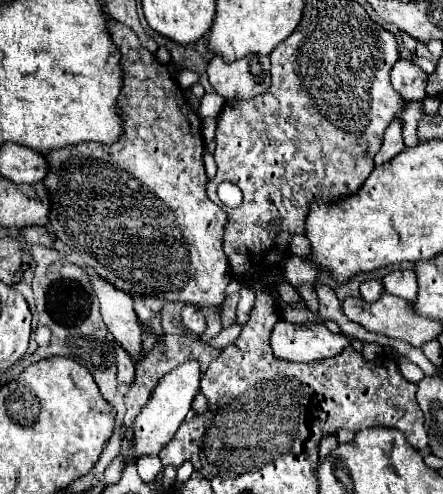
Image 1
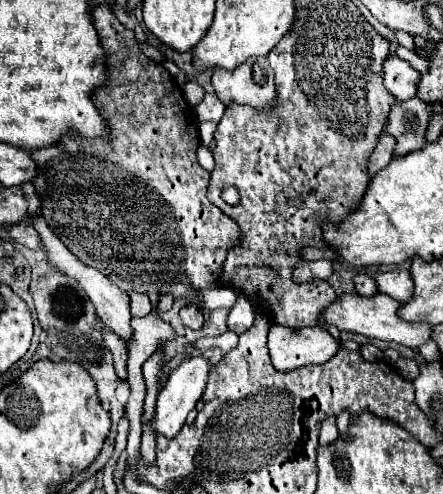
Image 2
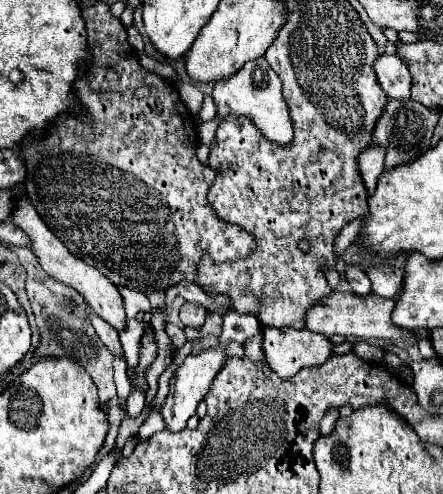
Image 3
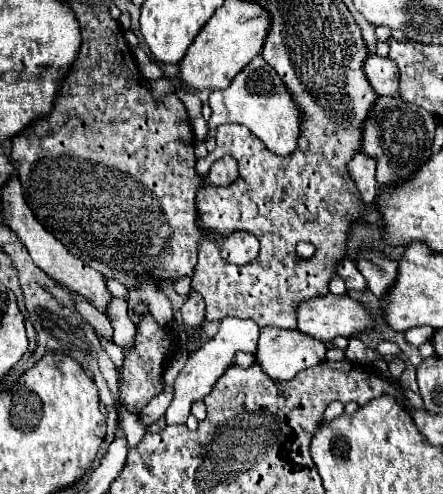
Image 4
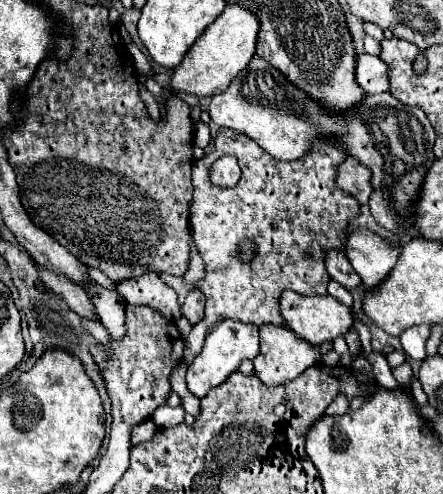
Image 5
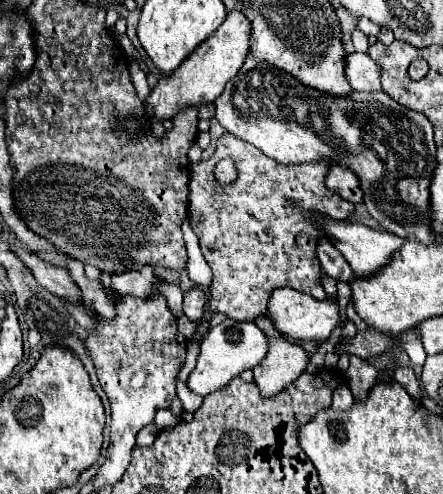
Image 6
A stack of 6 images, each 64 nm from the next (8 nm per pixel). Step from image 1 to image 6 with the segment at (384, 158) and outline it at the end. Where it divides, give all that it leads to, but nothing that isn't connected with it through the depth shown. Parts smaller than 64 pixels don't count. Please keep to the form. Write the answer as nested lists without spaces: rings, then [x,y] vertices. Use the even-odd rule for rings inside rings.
[[[330,166],[326,180],[324,180],[326,188],[336,192],[338,196],[342,196],[348,202],[362,202],[362,192],[358,186],[358,180],[352,172],[348,172],[348,168],[340,168],[340,166]]]

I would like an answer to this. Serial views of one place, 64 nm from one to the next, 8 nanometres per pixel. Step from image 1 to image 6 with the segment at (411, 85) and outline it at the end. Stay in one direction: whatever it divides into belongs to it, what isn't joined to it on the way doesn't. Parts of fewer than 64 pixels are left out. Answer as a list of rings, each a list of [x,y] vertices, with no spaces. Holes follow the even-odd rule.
[[[348,54],[344,58],[344,74],[352,90],[376,92],[380,90],[380,68],[368,54]]]

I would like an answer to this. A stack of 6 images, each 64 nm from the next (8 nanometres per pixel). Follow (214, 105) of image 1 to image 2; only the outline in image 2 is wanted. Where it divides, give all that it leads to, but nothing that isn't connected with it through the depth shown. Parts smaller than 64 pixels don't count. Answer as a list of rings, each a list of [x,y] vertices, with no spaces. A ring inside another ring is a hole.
[[[206,93],[203,100],[195,107],[195,115],[198,122],[212,121],[218,123],[226,107],[215,93]]]

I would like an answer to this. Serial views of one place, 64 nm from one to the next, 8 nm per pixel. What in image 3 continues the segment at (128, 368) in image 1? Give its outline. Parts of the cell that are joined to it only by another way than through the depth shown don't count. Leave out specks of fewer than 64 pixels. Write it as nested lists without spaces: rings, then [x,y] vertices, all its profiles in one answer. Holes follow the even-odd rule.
[[[88,312],[90,316],[90,324],[94,326],[96,334],[100,336],[100,340],[110,348],[112,354],[122,354],[122,346],[120,346],[120,340],[118,340],[118,332],[116,328],[108,326],[108,322],[104,322],[100,316],[96,316],[94,312]]]

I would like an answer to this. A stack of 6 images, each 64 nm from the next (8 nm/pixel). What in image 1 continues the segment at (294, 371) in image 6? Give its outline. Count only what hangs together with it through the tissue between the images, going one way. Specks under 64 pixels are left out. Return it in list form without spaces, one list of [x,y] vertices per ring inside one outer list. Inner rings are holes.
[[[276,324],[270,336],[274,356],[284,362],[320,362],[340,354],[348,344],[346,336],[332,334],[324,324],[304,324],[304,328]]]

